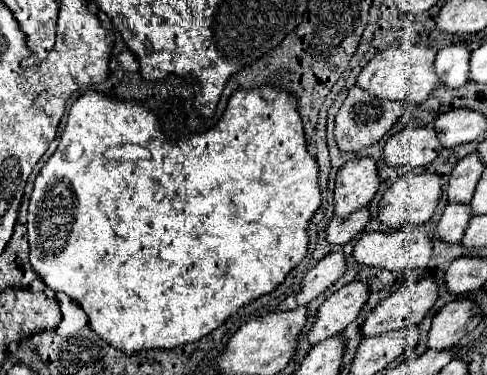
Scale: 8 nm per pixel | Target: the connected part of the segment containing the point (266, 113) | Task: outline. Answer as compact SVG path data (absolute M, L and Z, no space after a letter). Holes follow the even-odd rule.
M253 86L249 90L237 90L231 94L223 116L213 128L199 134L175 132L173 138L163 132L163 122L159 114L153 114L147 104L139 100L117 100L103 92L87 90L73 102L59 146L35 178L27 218L27 236L31 246L29 262L33 270L43 278L49 290L65 292L71 300L79 304L87 312L91 328L115 348L127 354L139 352L143 348L175 348L203 338L205 334L219 328L231 314L235 314L247 302L273 292L283 282L283 278L305 258L307 224L319 204L319 164L307 150L301 116L297 114L297 102L289 98L289 92L285 88ZM121 144L143 146L151 152L151 158L127 164L111 158L111 148Z

